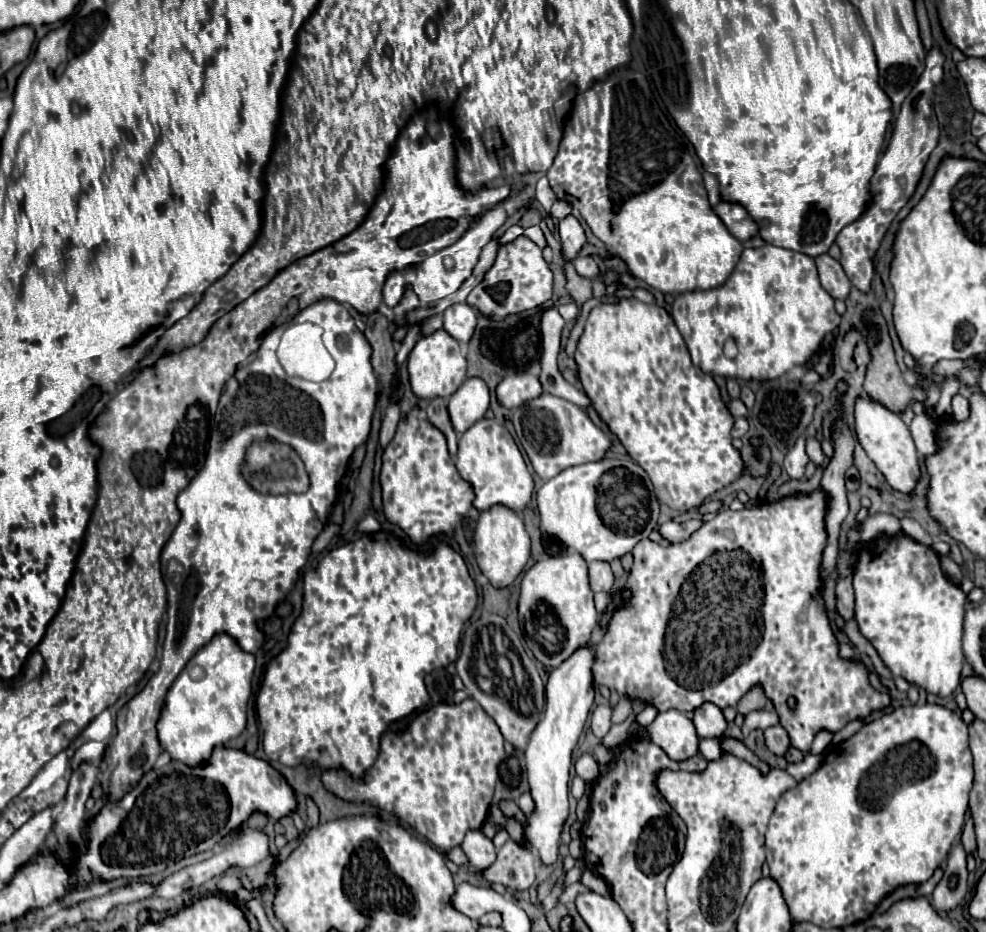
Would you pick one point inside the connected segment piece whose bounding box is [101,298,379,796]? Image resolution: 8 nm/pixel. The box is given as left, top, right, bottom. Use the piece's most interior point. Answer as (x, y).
(240, 549)

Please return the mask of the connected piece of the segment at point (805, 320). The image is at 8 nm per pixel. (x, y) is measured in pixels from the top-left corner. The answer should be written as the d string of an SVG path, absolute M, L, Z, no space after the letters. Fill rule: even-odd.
M765 244L761 248L747 248L741 254L739 264L731 276L713 290L695 290L679 294L671 306L673 320L685 338L693 364L711 376L729 376L743 380L773 380L793 366L805 364L819 348L823 336L839 326L839 314L835 312L833 298L819 284L817 268L811 256ZM733 338L737 344L737 356L731 360L723 354L725 342Z

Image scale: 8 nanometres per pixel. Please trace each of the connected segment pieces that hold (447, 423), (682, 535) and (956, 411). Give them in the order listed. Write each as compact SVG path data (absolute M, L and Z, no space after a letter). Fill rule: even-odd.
M433 398L427 406L427 418L431 424L435 424L447 438L447 444L449 444L449 452L451 456L457 454L457 434L451 426L451 420L449 420L449 412L447 412L447 404L443 398Z
M685 520L685 522L667 522L663 526L659 526L659 532L663 534L665 540L669 542L683 542L687 540L695 530L699 530L703 526L703 520Z
M955 394L955 396L951 398L951 404L953 404L953 416L955 416L955 420L965 420L965 418L967 418L967 412L969 412L969 402L967 402L967 398Z

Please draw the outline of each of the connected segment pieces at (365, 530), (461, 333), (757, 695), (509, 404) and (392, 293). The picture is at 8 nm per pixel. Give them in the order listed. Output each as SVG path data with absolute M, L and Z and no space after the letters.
M367 515L357 526L360 534L373 534L381 529L381 525L373 515Z
M467 302L453 304L443 312L443 328L459 342L467 342L471 338L471 332L475 332L475 320L477 314Z
M755 684L741 700L739 700L739 704L737 704L737 710L741 712L741 714L749 714L749 712L753 712L753 710L761 710L761 708L765 708L765 704L767 704L767 696L765 696L765 692L763 692L763 688L759 686L759 684Z
M523 372L523 376L505 376L497 384L497 402L503 408L517 408L519 404L525 404L527 400L535 398L541 394L541 384L539 378L533 374Z
M395 270L387 276L385 280L385 286L383 286L383 302L393 308L401 298L403 298L403 292L405 292L405 286L407 286L407 280L405 280L405 274L401 270Z

